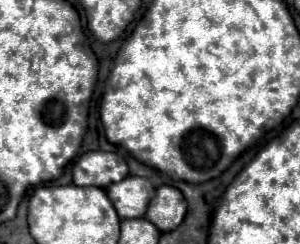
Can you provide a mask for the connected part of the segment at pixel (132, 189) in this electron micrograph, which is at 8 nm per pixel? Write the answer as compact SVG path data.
M127 176L123 182L111 184L105 192L121 220L143 218L147 212L147 202L155 196L153 184L147 178L139 176Z

